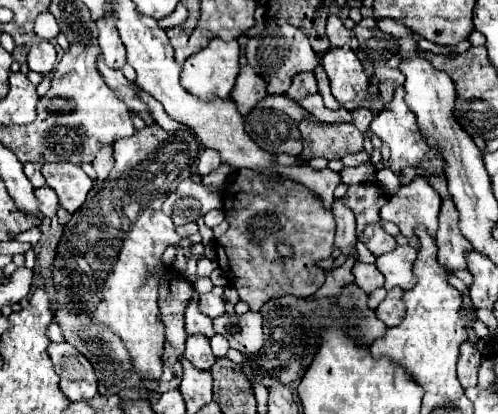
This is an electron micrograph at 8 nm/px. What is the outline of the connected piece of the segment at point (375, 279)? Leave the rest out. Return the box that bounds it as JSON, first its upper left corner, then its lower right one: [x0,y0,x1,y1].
[352,262,384,294]

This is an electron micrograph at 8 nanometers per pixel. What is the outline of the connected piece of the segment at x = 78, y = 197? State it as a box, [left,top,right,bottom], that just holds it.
[42,162,94,214]

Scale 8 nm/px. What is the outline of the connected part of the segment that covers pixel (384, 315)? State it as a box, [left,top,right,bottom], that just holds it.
[376,288,404,328]

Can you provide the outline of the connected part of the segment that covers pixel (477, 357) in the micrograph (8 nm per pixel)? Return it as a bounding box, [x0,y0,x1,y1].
[458,342,482,388]

